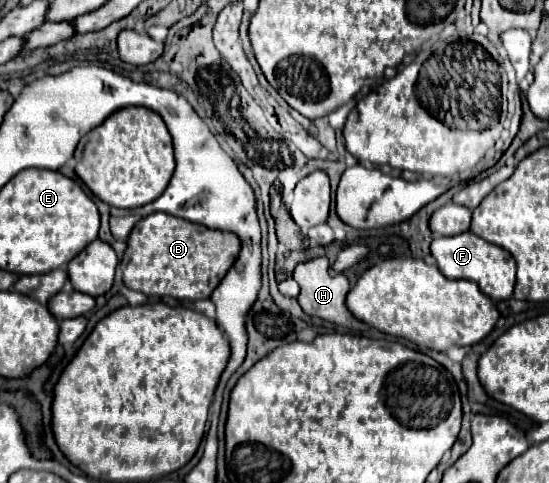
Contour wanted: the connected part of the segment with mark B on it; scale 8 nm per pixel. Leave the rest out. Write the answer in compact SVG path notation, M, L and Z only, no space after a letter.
M163 212L139 220L127 240L127 250L119 262L123 284L145 296L171 296L175 300L197 302L209 298L221 276L227 274L239 254L241 242L233 232L211 230Z

